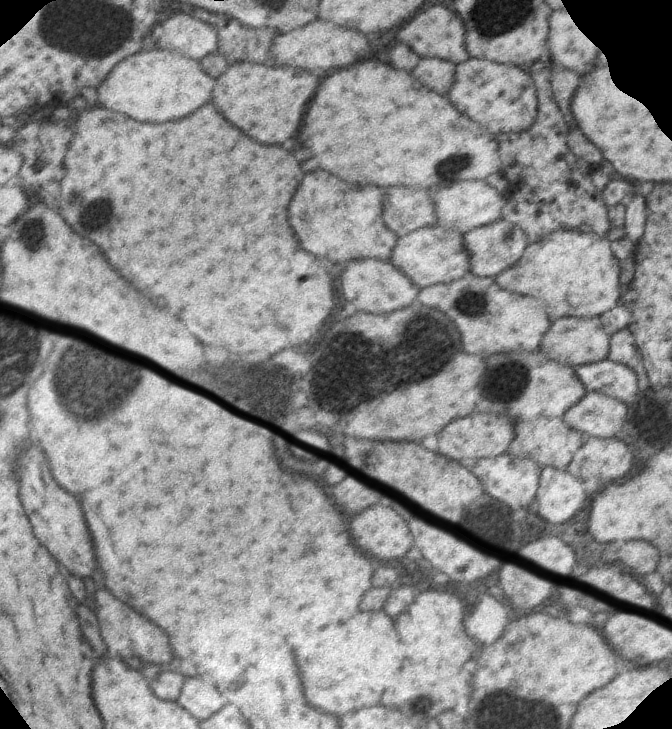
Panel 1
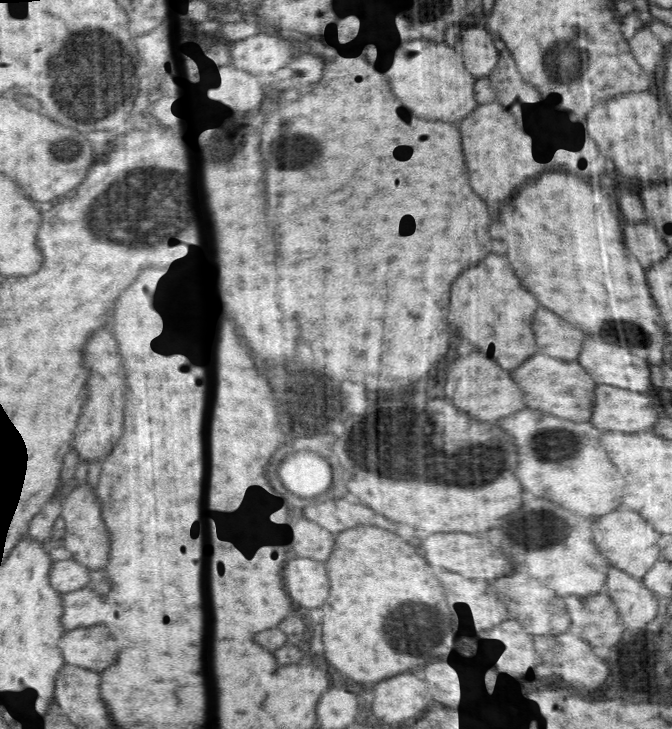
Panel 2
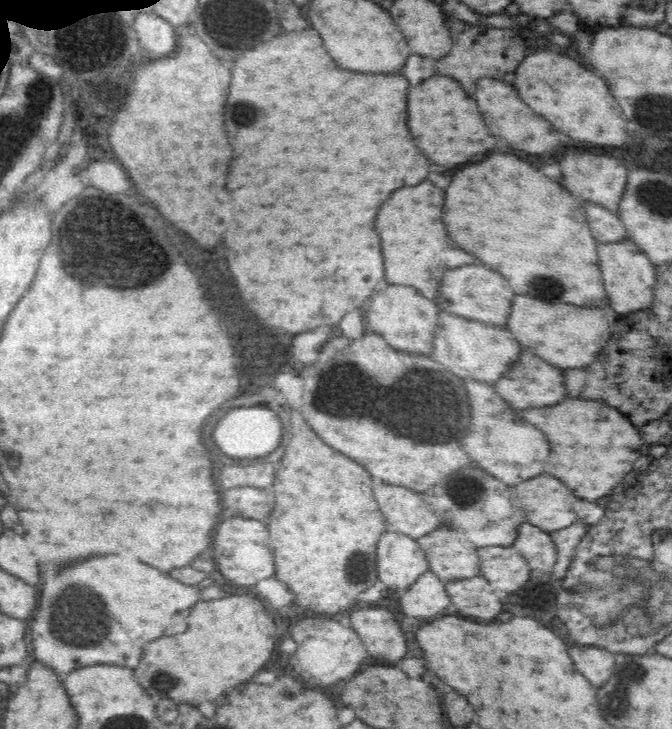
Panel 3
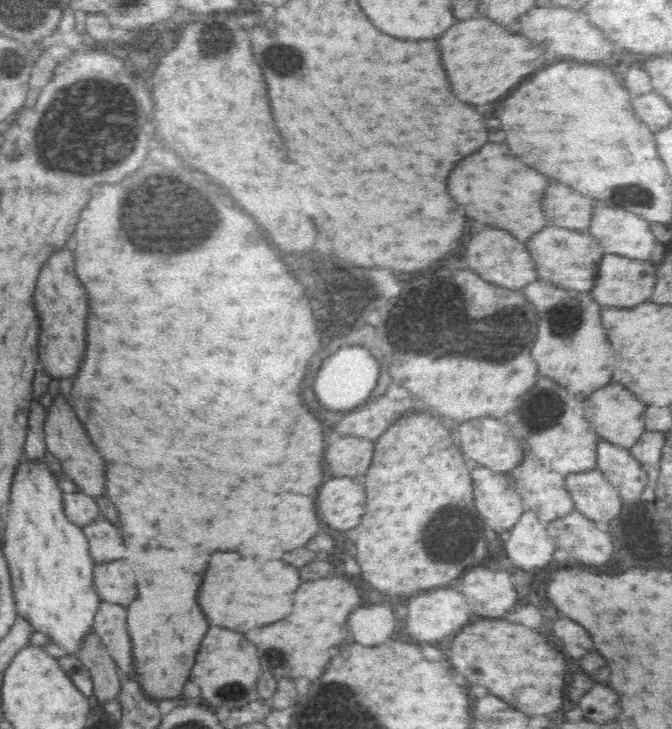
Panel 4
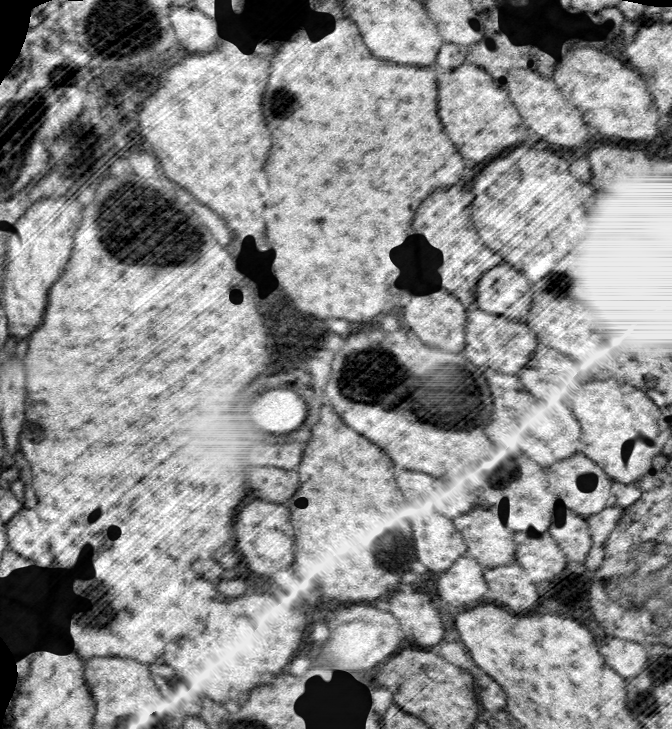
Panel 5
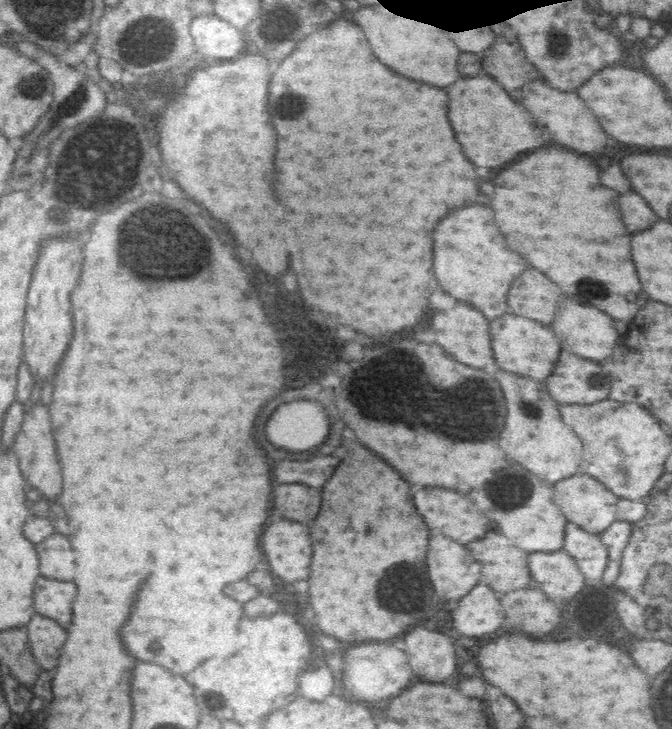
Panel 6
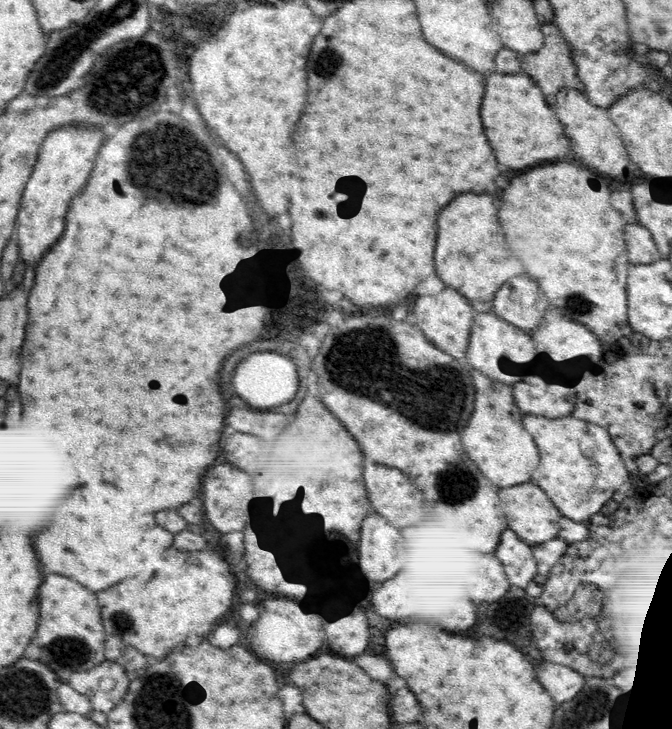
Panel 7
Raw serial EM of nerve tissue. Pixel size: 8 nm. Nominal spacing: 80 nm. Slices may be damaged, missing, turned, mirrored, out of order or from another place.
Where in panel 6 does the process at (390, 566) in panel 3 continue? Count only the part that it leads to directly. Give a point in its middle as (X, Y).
(453, 573)

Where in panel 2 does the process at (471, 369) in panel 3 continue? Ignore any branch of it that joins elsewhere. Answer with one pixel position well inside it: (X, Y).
(560, 387)

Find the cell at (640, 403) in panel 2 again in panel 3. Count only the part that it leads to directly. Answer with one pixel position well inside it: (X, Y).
(534, 383)

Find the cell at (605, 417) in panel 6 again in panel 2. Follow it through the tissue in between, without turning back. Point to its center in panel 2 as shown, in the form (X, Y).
(667, 481)

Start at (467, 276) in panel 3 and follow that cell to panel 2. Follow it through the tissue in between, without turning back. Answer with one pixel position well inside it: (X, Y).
(556, 337)

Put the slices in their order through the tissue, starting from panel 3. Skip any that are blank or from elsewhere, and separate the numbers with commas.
3, 5, 7, 6, 1, 4, 2

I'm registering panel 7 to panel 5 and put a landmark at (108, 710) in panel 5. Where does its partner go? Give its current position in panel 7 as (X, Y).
(41, 623)

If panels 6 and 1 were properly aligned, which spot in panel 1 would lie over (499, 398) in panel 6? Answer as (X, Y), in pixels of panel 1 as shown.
(435, 315)

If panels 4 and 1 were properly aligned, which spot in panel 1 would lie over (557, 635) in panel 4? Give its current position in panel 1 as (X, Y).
(630, 558)

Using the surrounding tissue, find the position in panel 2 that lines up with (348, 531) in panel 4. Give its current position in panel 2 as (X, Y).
(309, 610)

